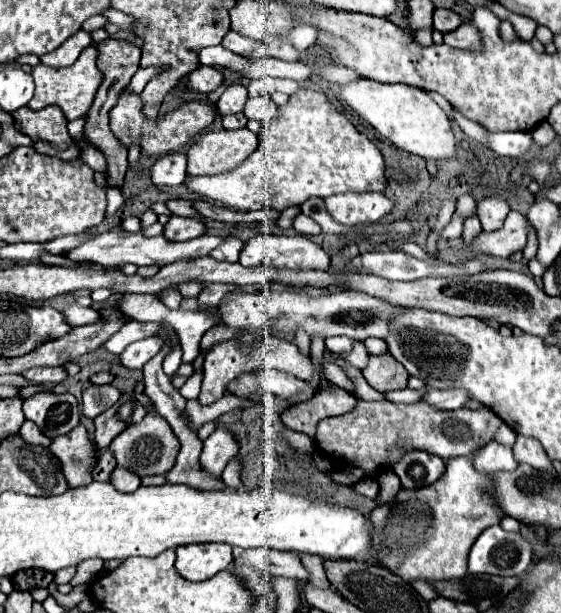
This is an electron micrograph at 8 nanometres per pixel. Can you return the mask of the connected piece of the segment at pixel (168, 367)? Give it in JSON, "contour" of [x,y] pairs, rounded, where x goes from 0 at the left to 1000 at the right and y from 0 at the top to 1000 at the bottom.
{"contour":[[[308,561],[305,577],[298,577],[298,584],[294,584],[294,591],[291,591],[294,610],[298,610],[298,613],[308,613],[308,610],[316,607],[319,594],[323,594],[323,564],[319,564],[319,561]]]}

